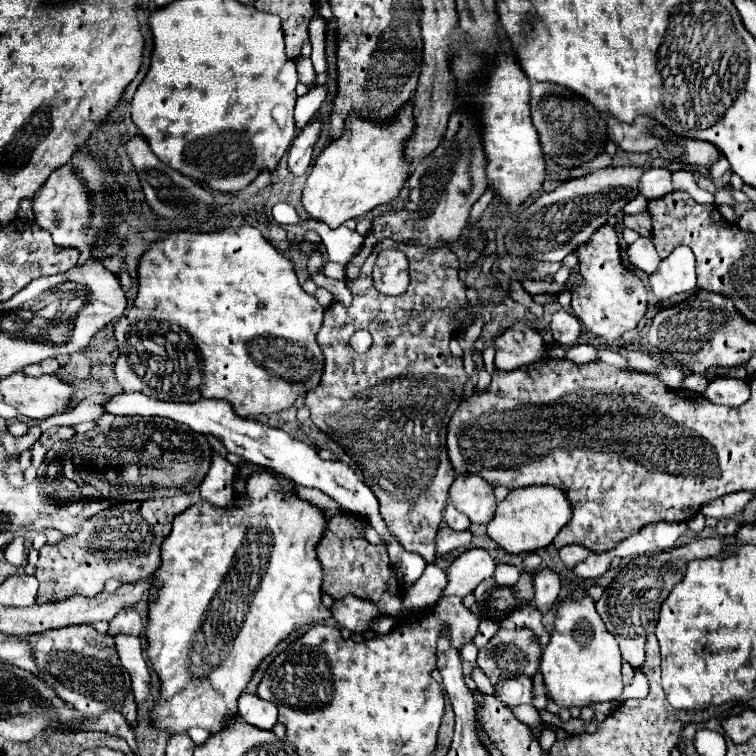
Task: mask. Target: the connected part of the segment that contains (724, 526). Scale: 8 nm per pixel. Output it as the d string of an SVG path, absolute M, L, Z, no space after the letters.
M719 520L717 532L719 532L721 536L733 536L733 534L741 528L741 524L743 524L743 522L739 522L739 520Z

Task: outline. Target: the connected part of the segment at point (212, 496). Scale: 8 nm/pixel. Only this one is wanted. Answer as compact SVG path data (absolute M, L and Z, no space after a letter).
M213 454L213 468L209 468L209 476L205 476L205 480L199 486L201 500L219 508L233 506L237 500L233 490L235 476L237 466L227 462L221 454Z

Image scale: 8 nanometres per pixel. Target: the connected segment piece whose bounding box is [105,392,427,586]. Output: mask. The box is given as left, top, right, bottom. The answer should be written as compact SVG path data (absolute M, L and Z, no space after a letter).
M133 392L133 394L117 394L113 396L111 402L105 404L105 410L109 414L117 414L117 416L165 416L165 418L171 418L175 422L181 422L181 424L187 424L189 428L193 428L195 432L201 432L201 434L213 434L217 436L225 448L237 456L241 456L243 460L255 464L255 466L261 466L261 468L269 468L277 474L285 474L289 476L291 480L295 480L295 484L301 484L301 486L309 486L309 488L319 488L321 492L325 492L329 498L333 498L335 502L339 502L341 508L349 510L349 512L355 512L355 514L361 514L361 516L367 516L367 520L371 522L371 526L387 540L389 548L389 558L391 558L391 564L393 564L393 570L397 572L397 578L399 582L403 582L405 586L411 586L425 570L425 560L417 554L411 554L411 552L405 552L397 540L393 540L393 536L389 536L389 530L385 526L385 522L381 520L379 516L379 500L377 496L373 494L373 490L355 474L355 470L341 462L341 460L323 460L319 458L317 454L317 448L315 446L309 446L301 440L295 440L291 438L287 432L283 432L281 428L271 428L267 424L259 424L259 422L253 422L253 420L245 420L245 418L239 418L231 404L225 402L225 400L199 400L199 402L161 402L161 400L153 400L149 396L143 396L139 392Z

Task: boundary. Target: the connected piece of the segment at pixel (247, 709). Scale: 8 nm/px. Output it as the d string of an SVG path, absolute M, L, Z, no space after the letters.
M241 694L237 700L237 706L239 706L237 714L247 724L253 724L263 730L271 730L277 722L277 706L267 700L261 700L255 694Z

